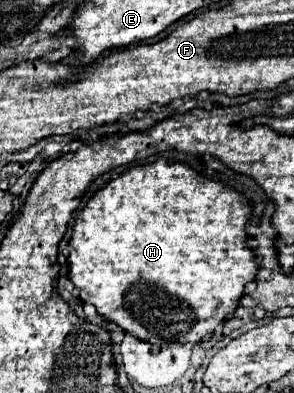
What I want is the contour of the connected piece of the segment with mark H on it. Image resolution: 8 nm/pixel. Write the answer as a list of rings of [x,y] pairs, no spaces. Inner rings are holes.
[[[158,159],[148,165],[132,167],[132,169],[124,171],[118,179],[110,181],[104,189],[100,189],[76,217],[76,223],[72,229],[72,239],[70,239],[72,251],[68,255],[70,281],[76,285],[82,303],[92,303],[102,317],[106,317],[108,321],[114,321],[126,333],[130,333],[138,339],[144,339],[144,341],[156,343],[156,345],[200,343],[202,339],[210,337],[214,333],[214,329],[236,311],[240,297],[244,297],[244,293],[246,293],[246,285],[256,279],[258,263],[256,263],[254,251],[248,247],[250,237],[246,233],[246,223],[250,221],[250,217],[252,217],[252,207],[242,193],[238,193],[232,187],[224,187],[218,181],[212,181],[208,177],[202,177],[186,163],[172,163],[166,159]]]

